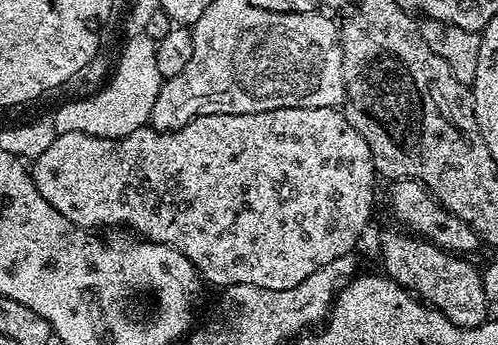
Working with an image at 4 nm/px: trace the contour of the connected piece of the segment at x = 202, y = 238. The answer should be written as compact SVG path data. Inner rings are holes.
M279 108L254 114L208 114L192 118L178 130L142 128L122 138L87 136L83 132L57 134L46 151L32 159L31 173L39 196L43 196L43 200L47 200L47 204L51 204L55 212L67 216L71 224L82 228L124 228L150 242L167 244L178 250L206 283L214 282L217 288L255 284L255 288L276 290L295 288L295 284L303 284L303 280L307 280L311 272L331 264L331 260L339 260L344 254L353 254L356 251L357 241L360 240L361 233L369 222L369 213L373 210L373 178L375 179L367 140L363 140L363 136L355 132L344 113L337 108Z

